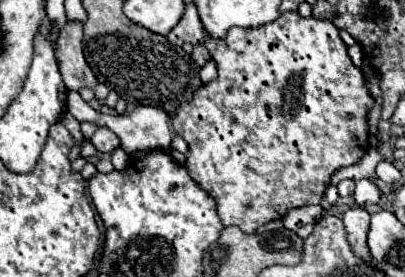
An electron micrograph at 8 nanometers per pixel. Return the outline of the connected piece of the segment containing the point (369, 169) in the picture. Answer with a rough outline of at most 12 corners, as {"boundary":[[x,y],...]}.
{"boundary":[[377,149],[369,151],[355,165],[339,169],[331,177],[341,179],[375,179],[375,167],[385,161]]}

